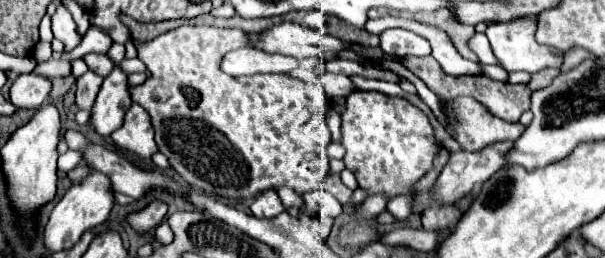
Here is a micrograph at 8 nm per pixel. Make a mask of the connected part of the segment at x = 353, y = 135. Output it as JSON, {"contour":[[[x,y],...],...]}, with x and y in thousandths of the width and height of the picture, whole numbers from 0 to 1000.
{"contour":[[[585,349],[572,380],[572,434],[565,450],[565,527],[565,566],[572,574],[569,636],[588,682],[592,721],[605,729],[608,752],[635,744],[641,767],[664,744],[681,744],[681,721],[714,651],[714,628],[727,581],[727,550],[721,550],[704,442],[684,403],[678,403],[671,380],[641,372],[631,357]]]}

